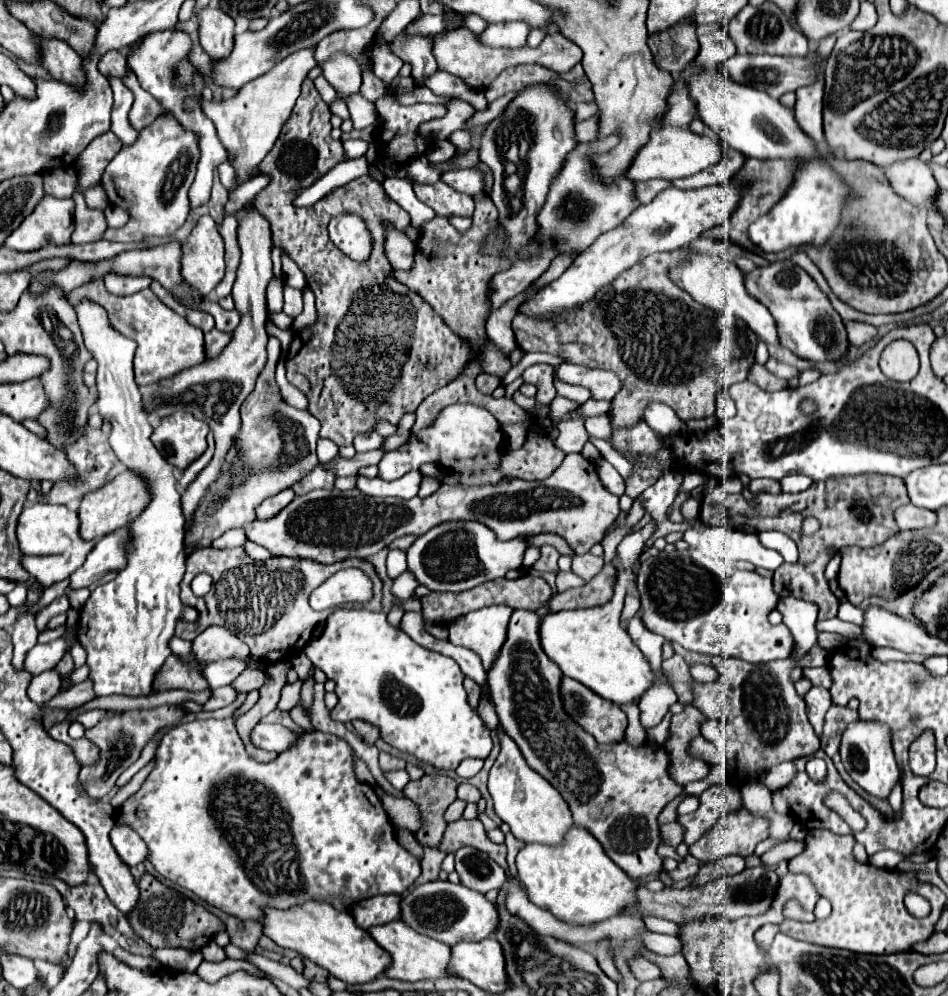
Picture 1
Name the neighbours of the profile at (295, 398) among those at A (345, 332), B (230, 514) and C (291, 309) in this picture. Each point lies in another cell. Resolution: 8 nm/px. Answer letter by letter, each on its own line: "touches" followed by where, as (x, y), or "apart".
A: touches (308, 401)
B: touches (280, 391)
C: apart

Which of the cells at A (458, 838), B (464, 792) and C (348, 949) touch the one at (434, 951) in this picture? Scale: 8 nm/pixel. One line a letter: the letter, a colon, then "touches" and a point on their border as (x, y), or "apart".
A: apart
B: apart
C: touches (383, 949)

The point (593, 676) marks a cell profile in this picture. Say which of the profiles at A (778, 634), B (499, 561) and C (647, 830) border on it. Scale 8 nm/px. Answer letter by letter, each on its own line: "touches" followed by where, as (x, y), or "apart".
A: touches (634, 573)
B: apart
C: touches (545, 652)

